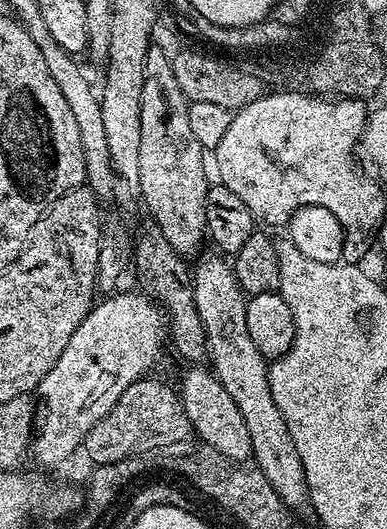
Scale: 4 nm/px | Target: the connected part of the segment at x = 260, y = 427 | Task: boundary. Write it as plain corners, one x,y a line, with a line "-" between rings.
200,253
197,258
199,263
193,266
193,299
204,328
210,369
217,380
225,384
225,392
233,396
233,404
237,404
241,416
245,416
255,469
262,472
269,484
273,484
273,492
281,496
285,505
290,508
306,507
309,499
305,468
301,468
297,444
293,444
293,436
289,436
289,424
285,424
285,416
281,416
281,408
277,408
273,400
267,375
268,359
261,356
261,351
249,337
249,327
245,320
247,298
237,284
232,263
222,253
210,253

